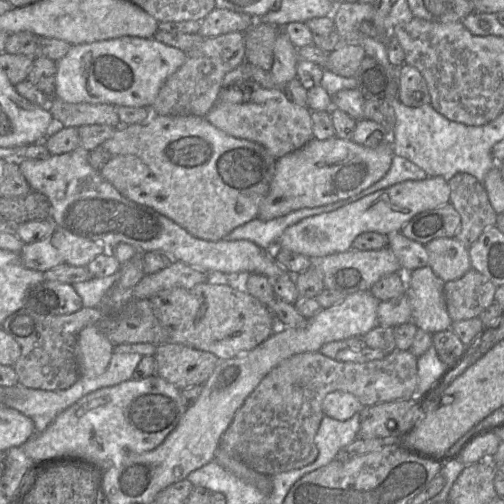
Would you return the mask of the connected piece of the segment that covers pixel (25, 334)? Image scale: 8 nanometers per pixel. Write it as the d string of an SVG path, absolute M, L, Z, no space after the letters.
M82 307L68 315L43 315L29 308L22 308L9 315L1 328L19 344L21 354L13 368L18 384L38 390L66 390L80 378L76 361L76 344L79 333L86 327L98 325L102 319L99 308Z

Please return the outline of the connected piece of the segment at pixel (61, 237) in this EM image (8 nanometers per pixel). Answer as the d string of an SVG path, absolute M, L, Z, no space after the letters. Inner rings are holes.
M53 227L44 239L24 244L20 258L26 268L44 273L58 266L87 267L105 252L108 249L101 243Z

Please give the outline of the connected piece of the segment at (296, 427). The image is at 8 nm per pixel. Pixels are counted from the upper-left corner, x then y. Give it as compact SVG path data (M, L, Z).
M399 349L387 353L382 359L363 363L340 362L319 351L293 355L274 367L246 398L221 436L219 448L267 476L307 466L318 456L314 437L324 417L322 402L327 394L338 390L351 393L364 407L412 399L417 394L417 363L418 358L409 350Z

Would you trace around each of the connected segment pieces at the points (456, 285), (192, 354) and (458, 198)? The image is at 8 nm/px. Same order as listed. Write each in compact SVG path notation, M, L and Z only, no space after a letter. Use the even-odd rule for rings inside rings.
M470 269L457 280L444 284L444 298L453 322L478 317L494 300L497 286L480 272Z
M169 341L157 346L156 375L180 390L203 385L220 361L213 353Z
M457 173L448 180L448 183L449 203L461 217L461 227L455 238L469 248L485 229L496 225L497 213L483 184L473 175Z

